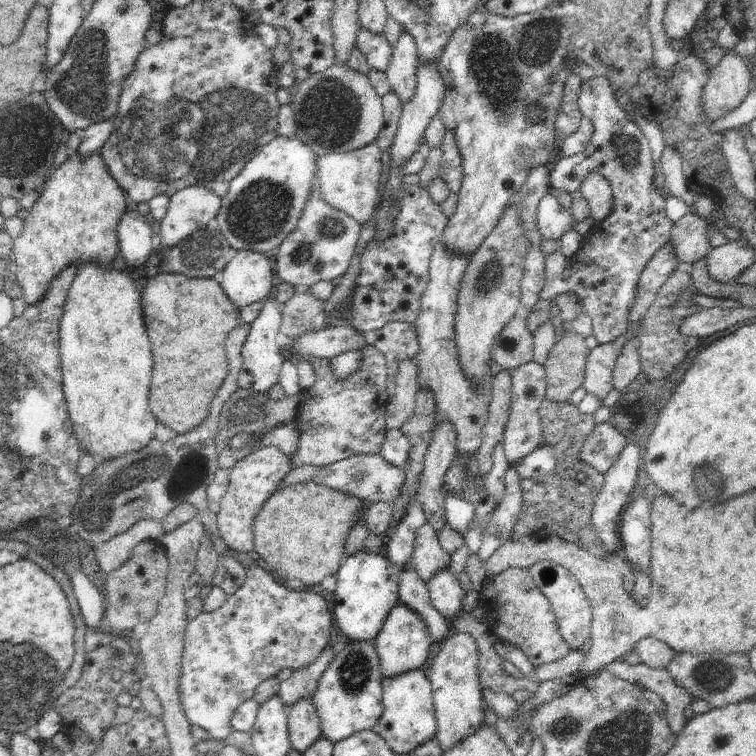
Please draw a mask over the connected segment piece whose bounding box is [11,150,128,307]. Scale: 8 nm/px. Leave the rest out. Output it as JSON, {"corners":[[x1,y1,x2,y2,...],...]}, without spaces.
{"corners":[[78,150,75,153,70,152,67,160,51,174,44,192,22,220,23,227,19,236,13,240,11,258,17,264,17,281,24,300,30,307,42,300,51,287,51,282,64,269,74,264,81,268,94,262,106,269,112,266,114,258,119,254,117,226,128,208,128,198,121,186,110,176,108,167,98,151,87,159,81,159,78,153]]}

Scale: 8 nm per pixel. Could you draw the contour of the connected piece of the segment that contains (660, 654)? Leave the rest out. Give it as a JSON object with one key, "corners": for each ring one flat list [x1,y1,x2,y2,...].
{"corners":[[654,637,640,639,632,651,626,653,622,660,634,666,647,664,653,669,666,669,668,663,677,655,671,646]]}

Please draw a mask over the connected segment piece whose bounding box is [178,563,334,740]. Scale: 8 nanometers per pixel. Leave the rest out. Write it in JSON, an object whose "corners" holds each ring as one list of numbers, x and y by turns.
{"corners":[[252,563,241,588,229,595,216,610,198,614,185,628,178,692,188,722,204,728,210,739,226,738,233,731,231,718,234,711,253,698,262,682,284,669,300,670,316,662,331,640,333,622,333,613,322,595,290,591,277,584,266,569]]}

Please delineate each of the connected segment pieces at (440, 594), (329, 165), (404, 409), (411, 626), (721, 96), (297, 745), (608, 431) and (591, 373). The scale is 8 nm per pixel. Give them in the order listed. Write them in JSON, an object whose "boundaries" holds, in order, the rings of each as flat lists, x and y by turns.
{"boundaries":[[[449,568,434,575,427,585,432,604,442,616,454,618,463,609,462,601,466,592,459,578]],[[374,141,357,151,324,155,318,161,319,172,316,182,321,188,323,199,331,207,343,210,354,217,361,225,371,220,378,200,378,188,382,178,382,153,378,143]],[[408,359,399,364,395,378,395,395,387,404,385,430,400,430,413,416,416,392,419,391,418,363]],[[402,604,390,611,382,630,374,640,374,646,384,679,422,668,424,662,433,654,432,642,425,622,410,607]],[[730,51,709,71,702,95,708,124,721,119,742,104,755,84,752,68,749,61]],[[302,699,288,710,287,729,291,748,303,755,323,734,316,707,310,699]],[[609,421,603,422,596,425,592,434,588,436,578,459,605,474,619,459,628,441,627,436,618,432]],[[643,320,634,325,630,323,627,331,620,338,599,345,589,352,582,384,587,393,595,394,602,400,606,398,608,392,613,389,612,371,616,359,626,348,626,344,636,340,642,330,646,330]]]}

